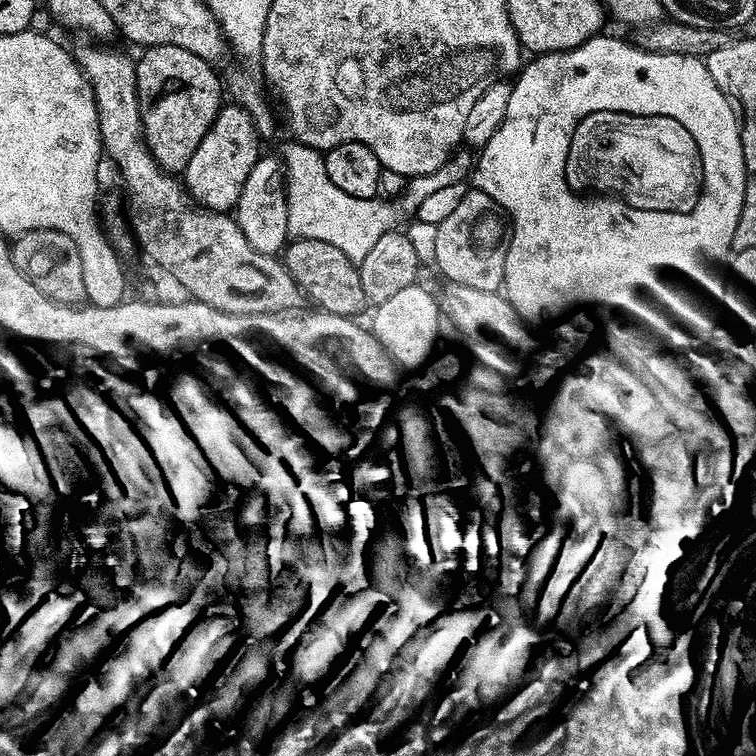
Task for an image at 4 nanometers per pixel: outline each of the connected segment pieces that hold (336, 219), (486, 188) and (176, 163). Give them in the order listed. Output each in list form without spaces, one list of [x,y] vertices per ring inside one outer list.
[[[295,138],[289,141],[278,151],[286,177],[289,237],[330,242],[330,246],[338,246],[346,258],[357,262],[366,258],[374,242],[395,225],[392,224],[396,220],[395,206],[381,198],[354,198],[346,194],[346,190],[338,190],[338,186],[330,182],[330,174],[326,174],[321,149],[311,148]]]
[[[597,34],[592,36],[576,48],[571,48],[565,52],[546,52],[533,55],[531,57],[532,61],[529,64],[527,61],[521,67],[518,75],[511,81],[512,93],[510,94],[510,103],[506,106],[506,118],[502,118],[502,126],[498,126],[498,130],[494,130],[494,138],[490,138],[490,142],[486,142],[486,146],[479,149],[478,155],[474,160],[474,171],[471,173],[470,180],[471,183],[476,183],[473,185],[479,191],[490,194],[490,198],[494,198],[494,202],[498,202],[498,206],[503,208],[510,217],[510,235],[508,249],[506,250],[506,270],[504,271],[502,288],[508,300],[514,306],[516,313],[525,317],[527,323],[532,326],[542,323],[544,316],[552,316],[553,322],[556,323],[557,334],[562,339],[569,340],[572,344],[588,344],[591,340],[596,340],[600,336],[605,350],[610,355],[617,356],[620,362],[632,362],[635,356],[642,355],[647,348],[656,347],[656,350],[660,350],[663,349],[660,348],[663,344],[674,343],[680,336],[680,320],[692,322],[697,319],[698,313],[696,311],[700,308],[700,296],[706,295],[707,292],[716,294],[721,291],[722,283],[720,284],[719,278],[716,277],[712,264],[718,263],[724,255],[727,257],[733,251],[732,239],[734,238],[734,230],[738,226],[738,218],[742,214],[744,187],[746,186],[748,173],[744,170],[744,151],[740,141],[741,121],[738,119],[737,109],[734,107],[733,101],[720,89],[718,82],[714,82],[714,78],[710,78],[708,65],[701,57],[687,56],[686,54],[654,54],[637,48],[635,44],[627,39],[624,39],[624,41],[619,40],[616,36],[604,35]]]
[[[154,46],[141,51],[136,65],[136,89],[140,99],[140,113],[144,127],[144,141],[153,158],[169,174],[183,173],[184,167],[194,158],[198,142],[220,113],[222,80],[216,77],[217,69],[207,64],[198,54],[182,50],[182,46]]]

